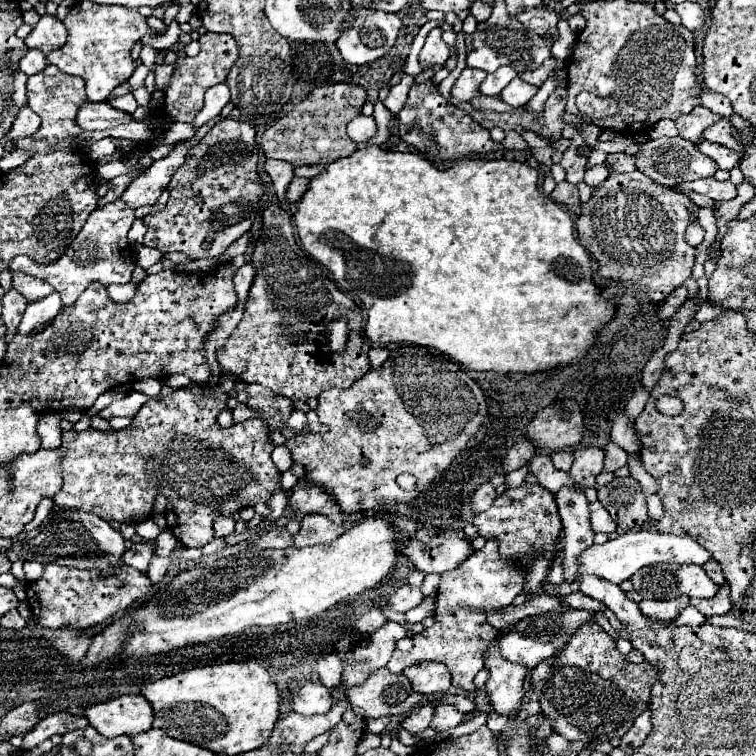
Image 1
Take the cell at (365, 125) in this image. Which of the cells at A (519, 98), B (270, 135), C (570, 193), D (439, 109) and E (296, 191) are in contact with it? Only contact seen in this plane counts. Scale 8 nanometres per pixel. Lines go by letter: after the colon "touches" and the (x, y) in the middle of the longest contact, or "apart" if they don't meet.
A: apart
B: touches (347, 132)
C: apart
D: apart
E: apart

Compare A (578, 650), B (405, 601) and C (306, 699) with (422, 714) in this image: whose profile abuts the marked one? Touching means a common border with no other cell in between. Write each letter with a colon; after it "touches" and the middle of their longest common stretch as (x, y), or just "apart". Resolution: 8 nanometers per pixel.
A: apart
B: apart
C: apart

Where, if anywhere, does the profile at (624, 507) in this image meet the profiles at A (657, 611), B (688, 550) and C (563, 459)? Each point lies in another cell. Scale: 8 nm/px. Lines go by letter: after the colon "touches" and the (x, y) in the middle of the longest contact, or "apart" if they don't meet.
A: apart
B: touches (632, 529)
C: apart

